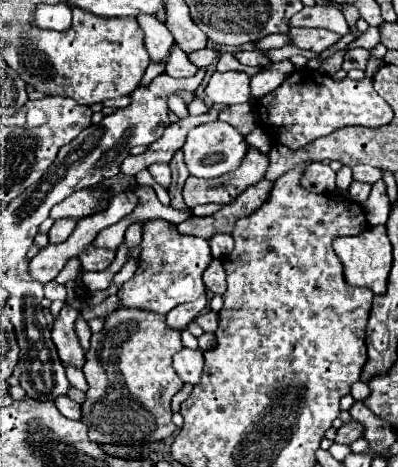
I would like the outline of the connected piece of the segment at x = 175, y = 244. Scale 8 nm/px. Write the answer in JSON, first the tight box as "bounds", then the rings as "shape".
{"bounds":[118,220,214,314],"shape":[[[148,220],[140,248],[142,248],[140,268],[136,270],[132,280],[128,280],[118,290],[118,296],[124,306],[136,306],[158,314],[168,314],[174,306],[192,302],[206,290],[202,274],[214,260],[208,240],[182,236],[166,220]]]}

